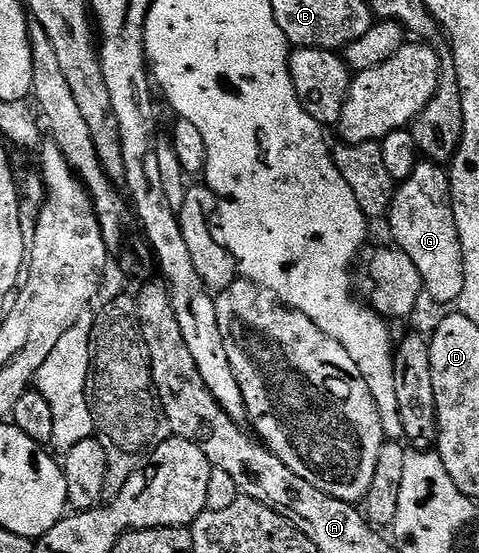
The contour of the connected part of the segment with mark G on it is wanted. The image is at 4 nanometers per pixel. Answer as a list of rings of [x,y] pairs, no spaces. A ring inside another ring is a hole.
[[[423,160],[416,163],[409,177],[402,179],[394,196],[391,196],[387,211],[389,230],[398,251],[405,255],[417,266],[419,277],[422,279],[424,293],[430,295],[439,304],[454,305],[458,301],[463,286],[463,262],[459,254],[459,235],[455,219],[451,213],[451,185],[446,171],[432,161]]]

